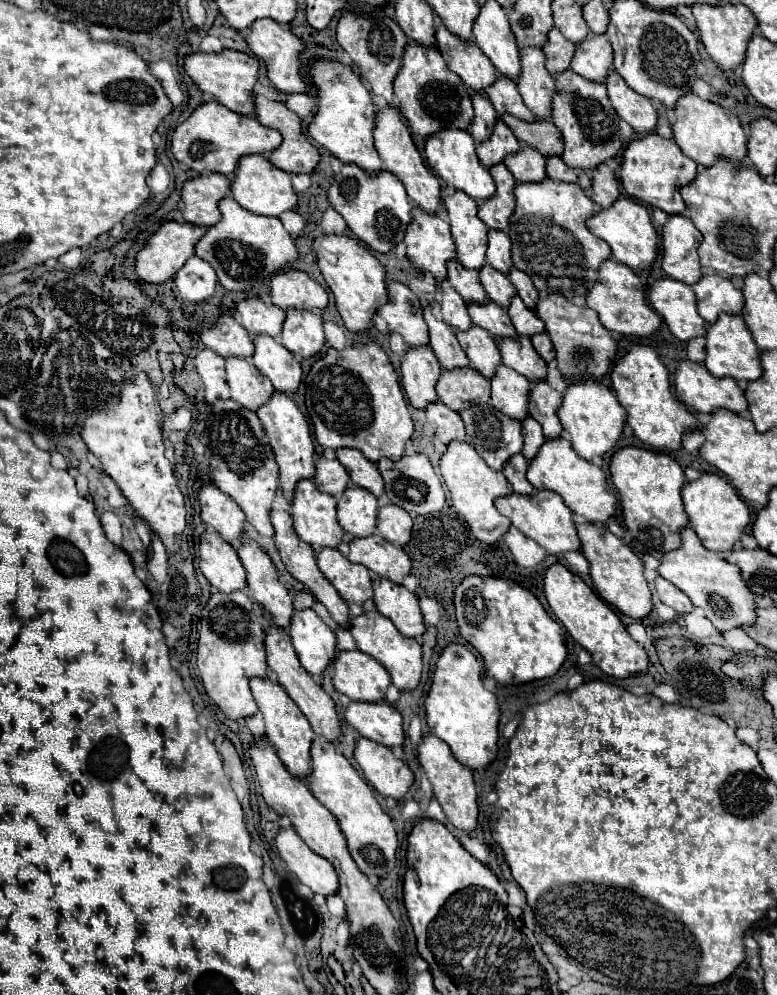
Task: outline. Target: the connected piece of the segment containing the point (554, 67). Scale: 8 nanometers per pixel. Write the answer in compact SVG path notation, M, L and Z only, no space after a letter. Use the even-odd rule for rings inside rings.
M554 27L548 33L548 43L544 43L542 51L546 55L546 67L554 75L570 67L570 61L574 55L574 43L564 39L564 35L560 35L560 31Z

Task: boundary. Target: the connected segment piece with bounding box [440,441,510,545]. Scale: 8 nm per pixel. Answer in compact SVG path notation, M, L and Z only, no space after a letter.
M452 441L448 445L446 453L440 459L440 473L444 477L448 491L450 491L452 507L456 509L456 513L462 519L466 519L472 535L482 543L488 543L488 545L496 543L510 527L510 521L504 515L500 515L494 507L496 497L510 493L506 477L498 471L492 471L484 463L484 459L480 459L480 455L476 453L476 449L472 445L460 443L460 441Z

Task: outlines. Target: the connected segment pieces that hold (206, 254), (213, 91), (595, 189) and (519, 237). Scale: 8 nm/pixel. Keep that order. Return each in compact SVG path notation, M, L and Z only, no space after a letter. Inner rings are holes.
M226 195L218 207L222 219L206 229L204 237L196 243L196 255L214 267L218 281L226 291L248 291L252 279L268 281L272 273L288 267L288 263L298 257L294 239L278 217L244 211L230 195Z
M222 49L218 53L198 51L198 53L190 53L184 57L184 71L192 77L192 81L196 83L196 87L202 93L212 95L224 107L228 107L236 113L242 113L242 115L254 113L252 87L256 83L256 73L258 73L258 59L256 57L250 57L240 51L232 51L232 49Z
M600 163L600 167L592 169L590 177L592 177L592 199L600 207L610 207L620 195L618 177L614 175L614 171L610 171L606 163Z
M548 177L540 183L516 183L514 195L516 195L516 211L512 213L512 219L506 231L508 237L512 239L514 267L530 275L540 295L562 293L568 299L584 297L598 279L598 265L610 257L608 243L592 235L584 225L584 221L594 213L594 201L576 183L552 181Z

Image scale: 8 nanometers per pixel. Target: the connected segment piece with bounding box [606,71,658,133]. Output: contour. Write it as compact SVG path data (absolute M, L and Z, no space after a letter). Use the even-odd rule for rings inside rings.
M616 71L608 73L606 89L608 89L608 97L612 101L612 107L616 109L616 113L622 119L626 119L634 127L634 131L646 133L656 127L658 117L656 117L656 111L654 111L650 99L644 99L644 95L636 95L624 83L624 79L620 79L620 75L616 75Z

